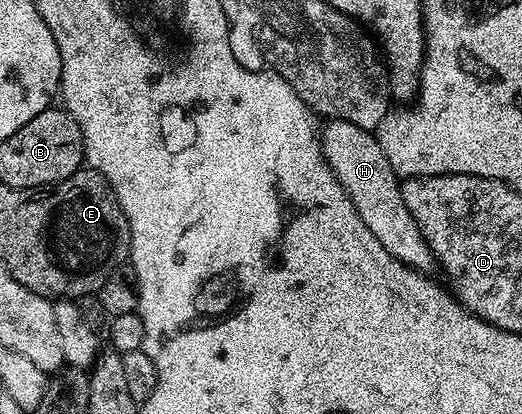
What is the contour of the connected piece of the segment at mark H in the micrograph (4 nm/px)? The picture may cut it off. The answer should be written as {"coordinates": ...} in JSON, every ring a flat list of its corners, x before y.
{"coordinates":[[344,120,326,121,321,128,323,157,333,170,336,180,341,182,344,193,351,199,354,211,361,214,361,221,369,226,370,236,381,242,382,248,389,250,405,266,414,268,416,273,427,274,436,267,435,255,427,245,422,230,417,226,413,214,405,206,405,198,400,177,395,175,385,150,381,150,379,137,374,131,353,126]]}

